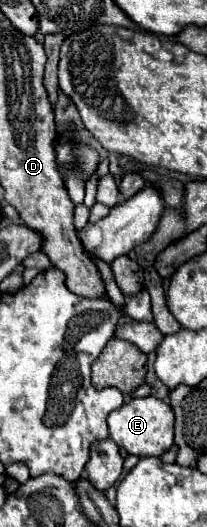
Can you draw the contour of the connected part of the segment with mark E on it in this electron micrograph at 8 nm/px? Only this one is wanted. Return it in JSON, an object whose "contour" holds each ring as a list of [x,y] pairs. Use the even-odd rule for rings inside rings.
{"contour":[[[152,395],[140,399],[128,399],[122,407],[114,409],[108,415],[108,429],[110,429],[110,439],[118,447],[124,447],[130,455],[160,457],[174,443],[174,413],[168,403]]]}

